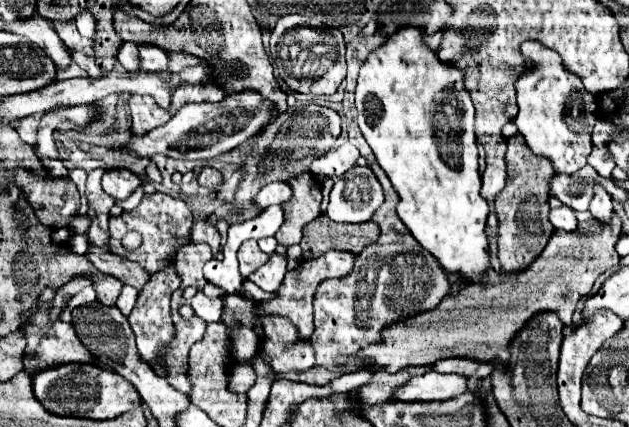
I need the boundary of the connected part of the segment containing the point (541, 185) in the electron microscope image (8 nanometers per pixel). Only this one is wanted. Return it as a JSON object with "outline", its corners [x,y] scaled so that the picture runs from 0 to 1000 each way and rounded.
{"outline":[[[819,311],[806,326],[806,429],[787,466],[793,504],[793,611],[803,635],[828,635],[838,616],[851,611],[870,574],[882,532],[873,522],[873,419],[879,410],[876,377],[847,372],[844,354],[831,335],[828,316]]]}

